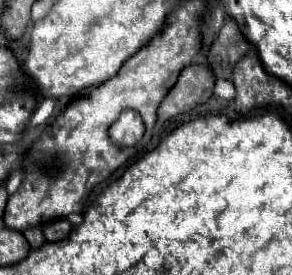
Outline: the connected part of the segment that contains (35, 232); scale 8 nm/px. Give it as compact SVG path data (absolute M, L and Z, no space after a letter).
M25 228L23 236L25 236L25 238L27 238L27 242L31 244L31 248L39 248L39 246L45 242L43 232L41 232L39 228Z

